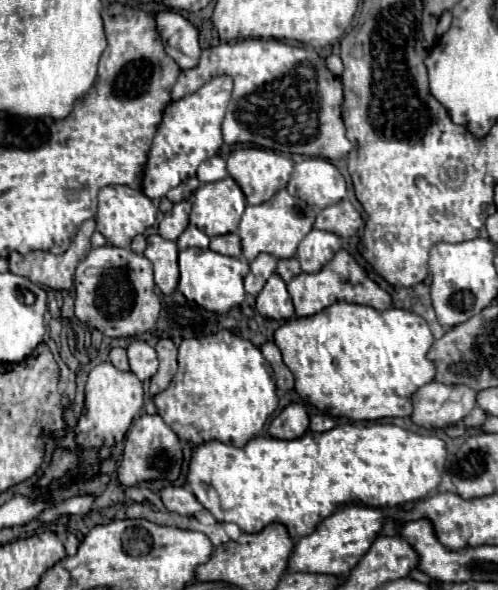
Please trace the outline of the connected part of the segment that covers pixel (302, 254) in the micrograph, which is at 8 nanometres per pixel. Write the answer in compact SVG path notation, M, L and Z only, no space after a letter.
M313 229L297 249L297 259L305 273L317 273L341 249L341 239L329 231Z

